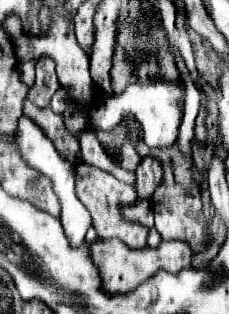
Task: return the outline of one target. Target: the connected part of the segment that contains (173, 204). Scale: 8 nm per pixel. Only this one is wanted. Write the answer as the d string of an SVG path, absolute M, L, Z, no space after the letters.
M143 139L135 141L135 151L139 153L141 159L153 157L161 163L163 167L163 181L157 187L153 195L153 211L155 211L155 229L159 231L163 241L171 239L181 239L189 243L193 253L201 253L209 247L211 243L211 231L207 225L207 219L203 215L203 203L201 203L201 191L197 181L193 179L193 161L185 159L183 153L177 149L177 143L163 147L163 149L151 149L143 143Z

